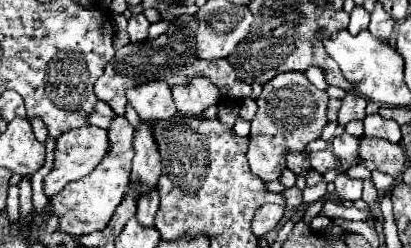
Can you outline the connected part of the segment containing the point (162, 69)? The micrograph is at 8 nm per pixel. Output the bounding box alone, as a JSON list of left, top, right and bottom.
[95,28,251,114]

